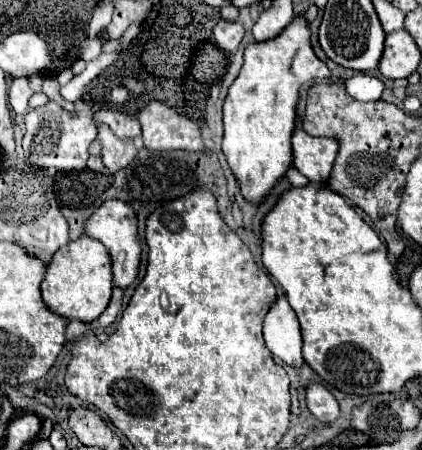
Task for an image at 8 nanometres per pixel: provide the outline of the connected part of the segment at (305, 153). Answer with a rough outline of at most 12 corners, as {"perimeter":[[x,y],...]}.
{"perimeter":[[301,119],[293,133],[293,165],[313,183],[329,177],[339,145],[315,139]]}

